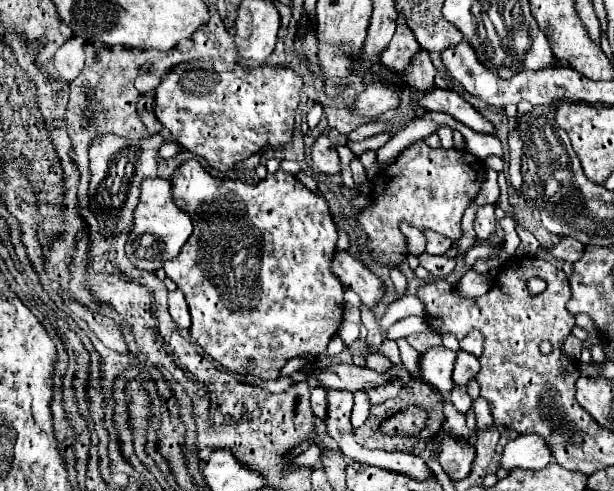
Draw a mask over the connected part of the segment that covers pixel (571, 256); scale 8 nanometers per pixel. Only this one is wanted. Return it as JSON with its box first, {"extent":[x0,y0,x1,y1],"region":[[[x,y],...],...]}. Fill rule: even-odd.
{"extent":[550,237,584,265],"region":[[[560,237],[560,243],[550,249],[550,255],[574,265],[584,255],[584,245],[572,237]]]}

